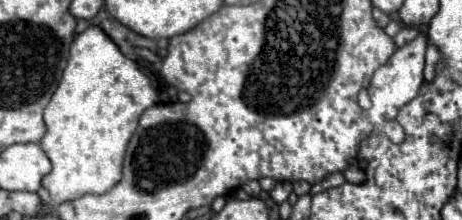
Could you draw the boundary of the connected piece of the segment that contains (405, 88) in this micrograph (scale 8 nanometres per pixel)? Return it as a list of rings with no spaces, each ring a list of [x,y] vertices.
[[[419,33],[413,41],[409,41],[403,47],[399,47],[391,55],[391,59],[373,73],[371,85],[367,89],[369,97],[371,97],[371,109],[367,111],[367,115],[369,115],[369,119],[371,119],[371,123],[375,127],[381,127],[385,121],[395,119],[397,111],[417,97],[419,87],[423,83],[423,67],[425,67],[425,49],[427,49],[427,43],[429,43],[427,35]]]

